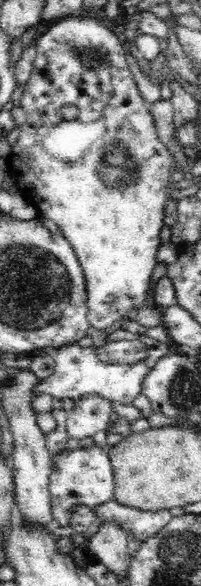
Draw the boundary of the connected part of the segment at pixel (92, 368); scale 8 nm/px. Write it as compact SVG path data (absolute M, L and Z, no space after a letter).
M121 328L106 335L106 340L139 340L146 345L148 358L130 365L104 364L95 355L95 348L82 348L77 342L74 342L74 344L58 348L58 352L53 354L54 361L56 362L53 374L39 382L36 392L38 394L50 394L50 396L59 399L71 398L74 401L77 401L84 395L98 395L110 401L132 404L136 396L141 393L144 376L156 366L158 360L168 355L172 344L168 346L168 344L164 344L160 340L154 340L154 338L150 338L150 336L145 334L134 334Z

